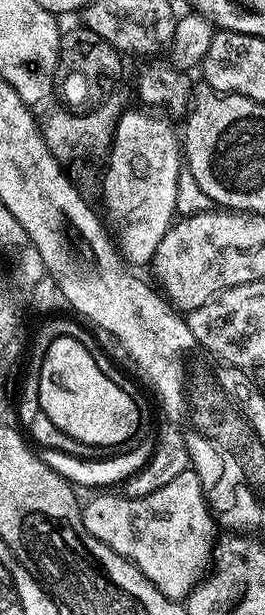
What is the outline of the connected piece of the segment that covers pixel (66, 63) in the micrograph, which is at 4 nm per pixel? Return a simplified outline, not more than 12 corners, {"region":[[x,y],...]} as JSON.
{"region":[[85,26],[59,38],[58,95],[91,106],[124,57]]}

